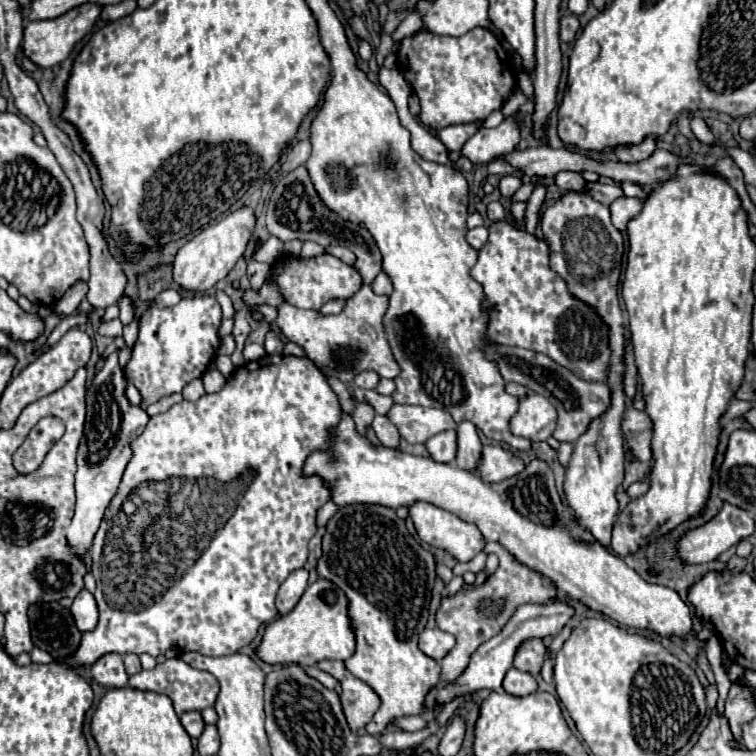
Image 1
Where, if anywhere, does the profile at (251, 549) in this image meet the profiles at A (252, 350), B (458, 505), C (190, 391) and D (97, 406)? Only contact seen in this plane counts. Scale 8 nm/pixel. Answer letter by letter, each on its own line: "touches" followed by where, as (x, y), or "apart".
A: touches (255, 360)
B: touches (323, 451)
C: touches (194, 400)
D: touches (120, 481)

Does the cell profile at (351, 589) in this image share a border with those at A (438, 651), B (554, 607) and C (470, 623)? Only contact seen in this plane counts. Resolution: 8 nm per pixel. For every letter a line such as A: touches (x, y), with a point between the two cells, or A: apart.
A: touches (423, 651)
B: touches (427, 695)
C: touches (440, 671)

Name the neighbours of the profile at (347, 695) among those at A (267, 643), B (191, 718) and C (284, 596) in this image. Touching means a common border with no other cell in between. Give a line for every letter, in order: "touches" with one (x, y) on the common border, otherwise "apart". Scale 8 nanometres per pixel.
A: touches (329, 659)
B: apart
C: apart

